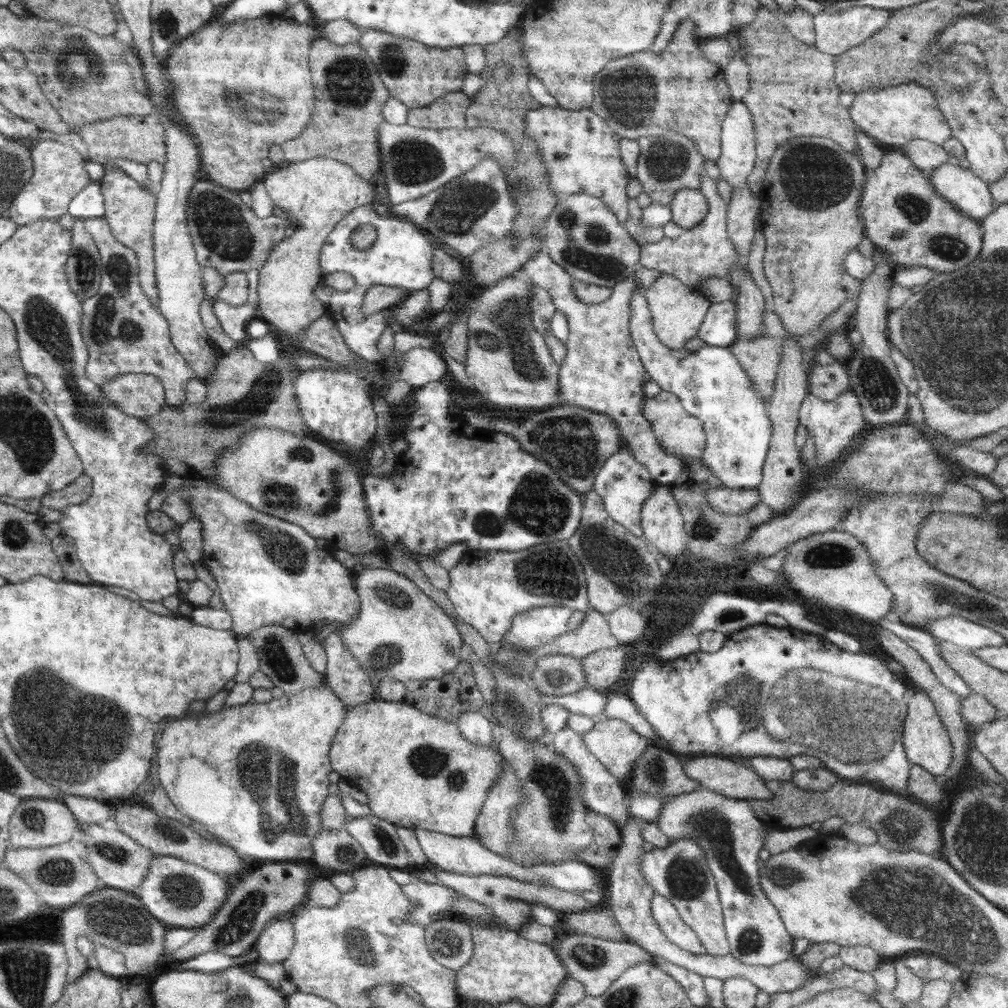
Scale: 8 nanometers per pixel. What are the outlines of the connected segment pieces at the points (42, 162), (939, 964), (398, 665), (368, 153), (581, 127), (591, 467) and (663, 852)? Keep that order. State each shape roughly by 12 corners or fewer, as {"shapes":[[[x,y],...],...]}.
{"shapes":[[[40,139],[8,217],[59,220],[91,183],[78,149]],[[935,956],[901,960],[925,982],[955,983],[963,970]],[[355,574],[340,638],[370,679],[438,679],[457,626],[410,578]],[[320,36],[309,62],[314,110],[280,145],[374,182],[391,97],[358,42]],[[543,106],[526,133],[558,196],[590,194],[623,224],[620,135],[593,110]],[[574,405],[508,430],[581,495],[624,443],[609,416]],[[694,840],[644,852],[640,867],[706,954],[729,954],[716,880]]]}

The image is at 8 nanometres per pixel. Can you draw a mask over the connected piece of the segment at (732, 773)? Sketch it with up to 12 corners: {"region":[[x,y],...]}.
{"region":[[683,758],[684,773],[727,797],[768,801],[765,779],[739,759]]}

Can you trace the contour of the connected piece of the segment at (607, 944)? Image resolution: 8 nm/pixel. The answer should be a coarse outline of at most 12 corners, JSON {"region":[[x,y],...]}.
{"region":[[568,934],[550,946],[593,997],[654,958],[630,940]]}

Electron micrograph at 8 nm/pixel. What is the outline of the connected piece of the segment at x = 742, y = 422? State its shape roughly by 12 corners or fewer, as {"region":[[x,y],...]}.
{"region":[[634,287],[629,330],[648,380],[702,421],[724,486],[758,488],[768,402],[728,347],[674,351]]}

